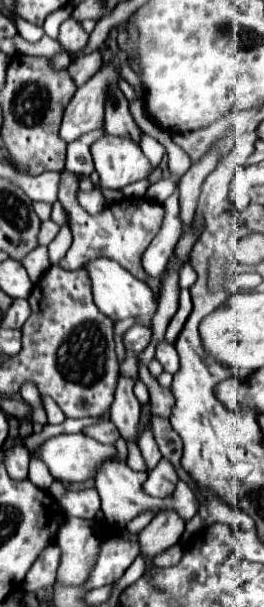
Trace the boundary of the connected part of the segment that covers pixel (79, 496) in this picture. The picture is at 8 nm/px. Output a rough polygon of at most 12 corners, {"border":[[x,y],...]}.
{"border":[[94,488],[70,490],[58,504],[68,516],[94,520],[100,496]]}

